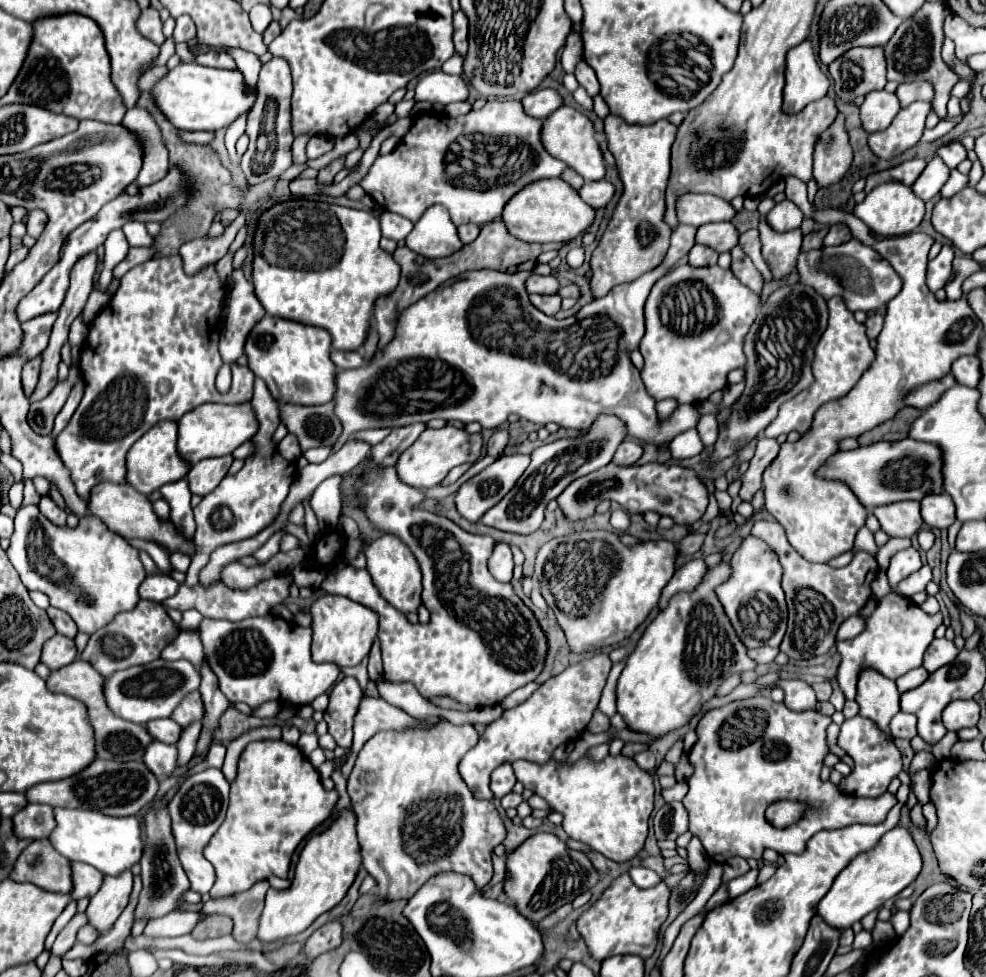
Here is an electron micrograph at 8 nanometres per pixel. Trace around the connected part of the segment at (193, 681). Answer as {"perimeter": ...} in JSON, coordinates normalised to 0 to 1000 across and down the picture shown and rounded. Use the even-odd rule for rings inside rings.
{"perimeter":[[[156,676],[152,680],[134,682],[128,686],[116,688],[112,694],[105,696],[105,712],[110,725],[124,737],[136,739],[136,741],[148,741],[158,735],[170,735],[178,721],[195,706],[201,706],[203,690],[191,676]]]}

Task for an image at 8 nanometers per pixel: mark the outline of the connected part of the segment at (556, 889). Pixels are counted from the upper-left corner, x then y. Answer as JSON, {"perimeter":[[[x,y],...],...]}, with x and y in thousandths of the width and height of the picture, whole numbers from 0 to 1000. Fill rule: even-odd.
{"perimeter":[[[546,852],[533,858],[515,876],[513,886],[519,899],[511,903],[511,911],[515,919],[523,923],[525,933],[540,944],[548,944],[552,938],[572,927],[574,923],[580,923],[584,917],[588,917],[606,903],[606,895],[592,872],[578,870],[570,860],[554,852]]]}

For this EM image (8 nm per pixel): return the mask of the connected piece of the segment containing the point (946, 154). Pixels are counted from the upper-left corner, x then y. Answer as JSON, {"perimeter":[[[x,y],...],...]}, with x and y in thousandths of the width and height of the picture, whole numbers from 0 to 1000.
{"perimeter":[[[963,145],[951,154],[951,160],[961,172],[970,172],[976,164],[980,164],[980,151],[976,145]]]}

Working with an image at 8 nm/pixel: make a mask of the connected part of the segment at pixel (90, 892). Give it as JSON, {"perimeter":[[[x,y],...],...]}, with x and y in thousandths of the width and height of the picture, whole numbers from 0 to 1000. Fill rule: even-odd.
{"perimeter":[[[73,882],[73,913],[71,913],[71,917],[75,921],[81,921],[85,917],[93,919],[101,907],[103,907],[103,893],[99,893],[97,888],[91,888],[91,884]]]}

